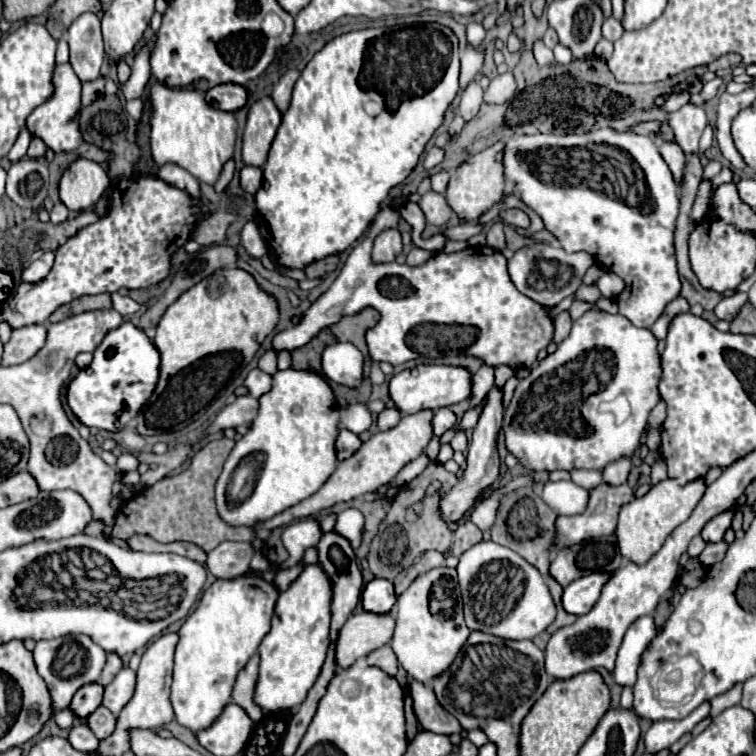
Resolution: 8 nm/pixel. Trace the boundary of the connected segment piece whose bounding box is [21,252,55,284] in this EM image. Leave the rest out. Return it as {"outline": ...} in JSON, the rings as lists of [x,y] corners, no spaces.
{"outline":[[[45,252],[39,260],[31,262],[31,264],[23,270],[21,280],[23,280],[23,282],[29,282],[29,284],[41,282],[41,280],[49,274],[49,270],[51,270],[51,266],[53,266],[53,260],[55,260],[55,254],[53,254],[53,252]]]}

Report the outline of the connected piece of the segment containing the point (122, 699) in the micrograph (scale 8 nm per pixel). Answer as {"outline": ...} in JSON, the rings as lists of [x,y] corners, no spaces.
{"outline":[[[125,666],[113,678],[113,682],[105,686],[103,706],[109,708],[111,712],[121,712],[121,708],[131,700],[133,692],[135,692],[135,672]]]}

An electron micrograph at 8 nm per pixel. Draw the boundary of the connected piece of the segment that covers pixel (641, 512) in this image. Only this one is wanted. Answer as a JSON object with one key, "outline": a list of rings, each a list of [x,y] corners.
{"outline":[[[665,478],[653,484],[645,496],[633,498],[631,502],[623,504],[615,530],[621,554],[635,564],[645,564],[663,546],[665,538],[673,532],[673,528],[691,516],[693,508],[705,494],[705,488],[705,478],[695,478],[691,482],[681,482],[679,478]]]}

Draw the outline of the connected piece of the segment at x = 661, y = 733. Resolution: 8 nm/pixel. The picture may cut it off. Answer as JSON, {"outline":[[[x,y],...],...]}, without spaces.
{"outline":[[[709,702],[695,708],[687,718],[681,720],[659,720],[645,734],[645,752],[657,754],[677,742],[683,734],[691,732],[697,722],[701,722],[709,714]]]}

